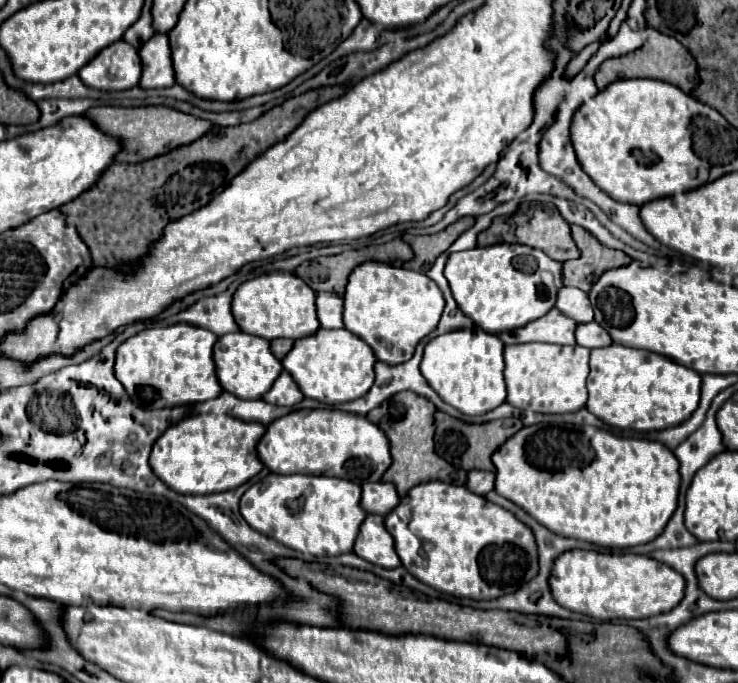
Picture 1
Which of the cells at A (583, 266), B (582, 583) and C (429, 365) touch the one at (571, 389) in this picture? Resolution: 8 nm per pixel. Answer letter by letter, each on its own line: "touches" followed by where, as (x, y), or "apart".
A: apart
B: apart
C: touches (503, 374)

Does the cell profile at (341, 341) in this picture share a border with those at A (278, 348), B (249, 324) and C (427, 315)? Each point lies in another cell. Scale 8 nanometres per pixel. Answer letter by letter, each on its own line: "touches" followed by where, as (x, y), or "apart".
A: touches (289, 350)
B: touches (308, 335)
C: touches (362, 340)

